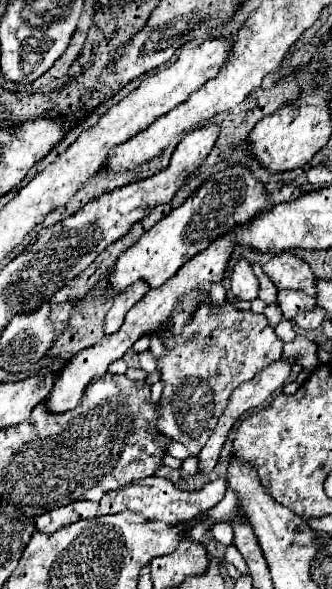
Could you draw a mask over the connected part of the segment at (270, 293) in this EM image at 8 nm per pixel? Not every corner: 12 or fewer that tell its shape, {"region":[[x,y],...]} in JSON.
{"region":[[259,264],[253,270],[259,278],[259,298],[277,304],[275,284],[263,274]]}

